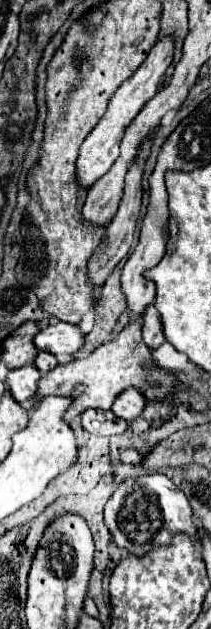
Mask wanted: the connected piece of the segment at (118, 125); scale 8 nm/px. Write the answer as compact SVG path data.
M164 37L162 41L156 43L156 47L146 57L146 61L138 67L138 71L126 83L122 83L120 89L114 93L114 97L108 103L108 111L104 113L104 117L98 121L98 125L92 129L92 133L86 137L86 141L80 147L80 155L78 155L78 161L76 161L76 165L78 165L76 167L78 169L78 183L80 185L90 187L104 173L108 173L112 163L118 159L118 147L120 147L120 141L124 137L126 127L134 121L134 117L146 105L146 101L152 99L152 95L156 95L160 77L164 75L166 67L170 65L172 55L174 55L174 43L172 43L170 37Z

